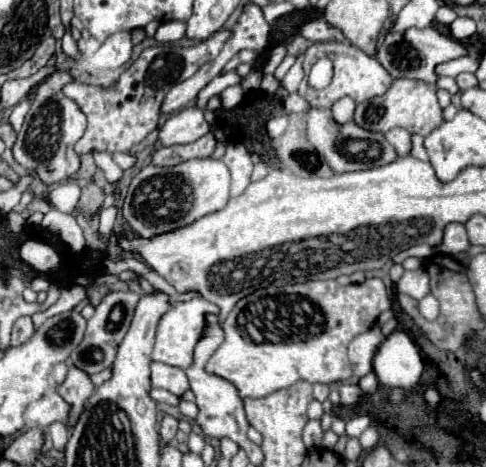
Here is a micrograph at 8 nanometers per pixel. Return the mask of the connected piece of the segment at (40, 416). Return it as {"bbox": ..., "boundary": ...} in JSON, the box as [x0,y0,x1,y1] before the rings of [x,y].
{"bbox":[26,390,70,426],"boundary":[[[48,390],[40,402],[28,406],[26,426],[50,426],[52,422],[66,422],[70,416],[70,404],[56,392]]]}

